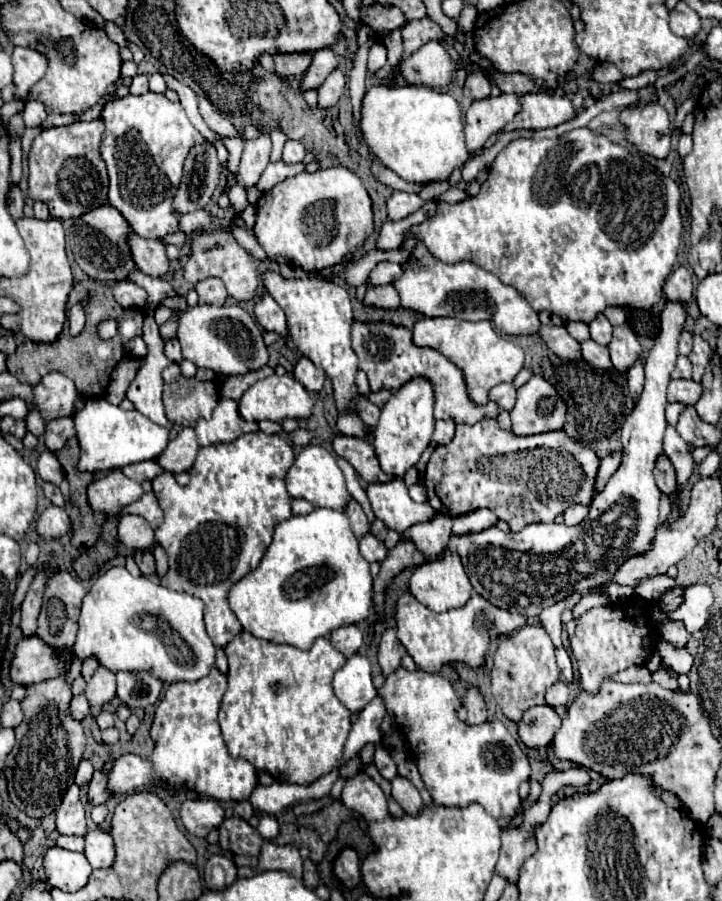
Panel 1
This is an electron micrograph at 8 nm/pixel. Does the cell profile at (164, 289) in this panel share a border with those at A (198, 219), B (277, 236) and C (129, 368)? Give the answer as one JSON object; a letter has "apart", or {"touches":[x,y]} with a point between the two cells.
{"A":"apart","B":"apart","C":"apart"}

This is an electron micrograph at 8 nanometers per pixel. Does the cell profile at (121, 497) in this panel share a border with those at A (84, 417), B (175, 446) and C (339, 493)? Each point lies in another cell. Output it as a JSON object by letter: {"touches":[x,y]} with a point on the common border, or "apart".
{"A":{"touches":[109,470]},"B":"apart","C":"apart"}

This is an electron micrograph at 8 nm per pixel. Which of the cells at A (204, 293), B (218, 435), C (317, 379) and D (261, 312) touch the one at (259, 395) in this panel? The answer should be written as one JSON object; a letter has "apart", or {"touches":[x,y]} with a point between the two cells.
{"A":"apart","B":{"touches":[241,416]},"C":{"touches":[300,382]},"D":"apart"}

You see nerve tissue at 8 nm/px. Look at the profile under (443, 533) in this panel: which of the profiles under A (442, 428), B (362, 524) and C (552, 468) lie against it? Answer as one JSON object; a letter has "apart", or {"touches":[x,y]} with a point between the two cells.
{"A":"apart","B":"apart","C":{"touches":[445,514]}}

